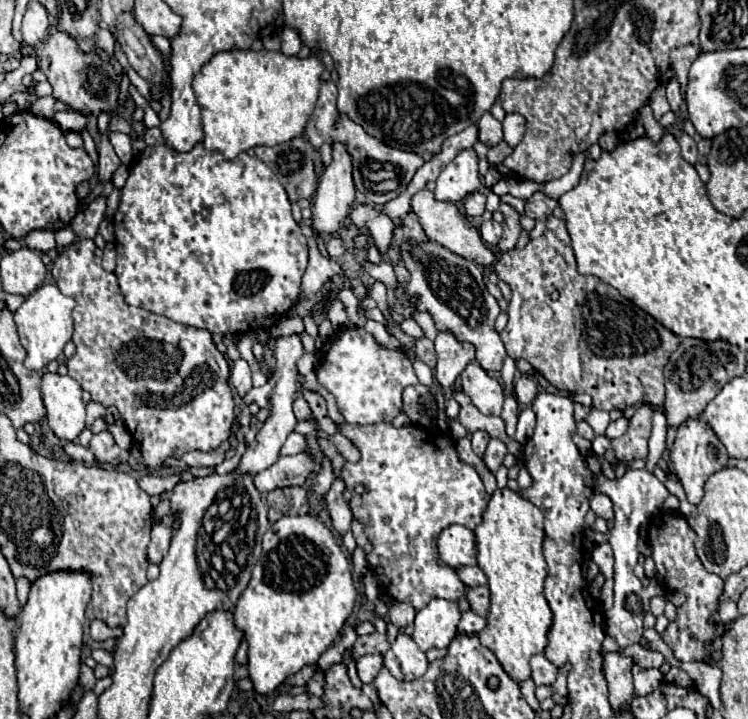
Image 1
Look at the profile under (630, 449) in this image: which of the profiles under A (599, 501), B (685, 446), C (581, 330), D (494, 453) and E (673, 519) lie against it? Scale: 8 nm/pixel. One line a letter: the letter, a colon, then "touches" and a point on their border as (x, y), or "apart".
A: apart
B: apart
C: touches (645, 404)
D: apart
E: apart

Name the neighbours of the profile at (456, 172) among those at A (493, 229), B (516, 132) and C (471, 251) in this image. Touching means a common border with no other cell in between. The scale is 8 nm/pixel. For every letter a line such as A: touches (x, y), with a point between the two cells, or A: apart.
A: apart
B: apart
C: touches (443, 200)

